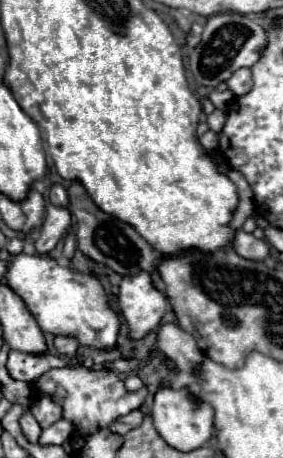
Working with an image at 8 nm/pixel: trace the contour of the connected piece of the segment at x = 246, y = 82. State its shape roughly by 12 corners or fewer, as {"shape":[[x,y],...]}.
{"shape":[[248,67],[234,71],[228,89],[240,97],[252,89]]}

